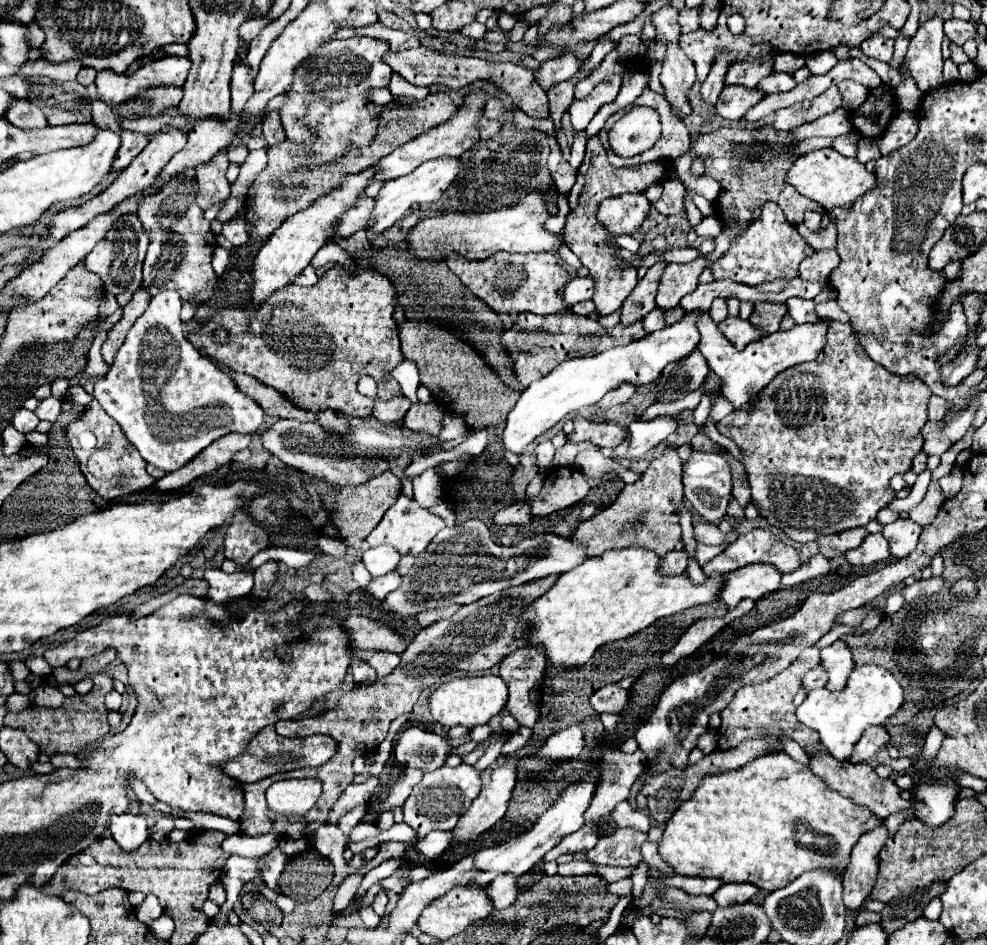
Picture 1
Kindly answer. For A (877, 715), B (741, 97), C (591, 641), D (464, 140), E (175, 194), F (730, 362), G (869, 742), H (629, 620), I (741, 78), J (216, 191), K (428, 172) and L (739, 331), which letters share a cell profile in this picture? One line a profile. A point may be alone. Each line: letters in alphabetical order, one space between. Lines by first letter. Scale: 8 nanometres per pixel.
A
B
C H
D
E
F
G
I
J
K
L

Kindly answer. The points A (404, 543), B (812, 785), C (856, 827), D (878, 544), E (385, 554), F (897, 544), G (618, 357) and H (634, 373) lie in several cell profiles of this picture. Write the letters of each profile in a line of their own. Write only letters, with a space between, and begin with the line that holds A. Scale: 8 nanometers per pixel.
A
B C
D
E
F
G H

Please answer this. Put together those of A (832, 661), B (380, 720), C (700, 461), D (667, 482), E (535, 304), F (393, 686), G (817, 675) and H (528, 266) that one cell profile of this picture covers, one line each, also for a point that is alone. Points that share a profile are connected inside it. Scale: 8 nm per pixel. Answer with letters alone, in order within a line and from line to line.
A
B F
C
D
E H
G

